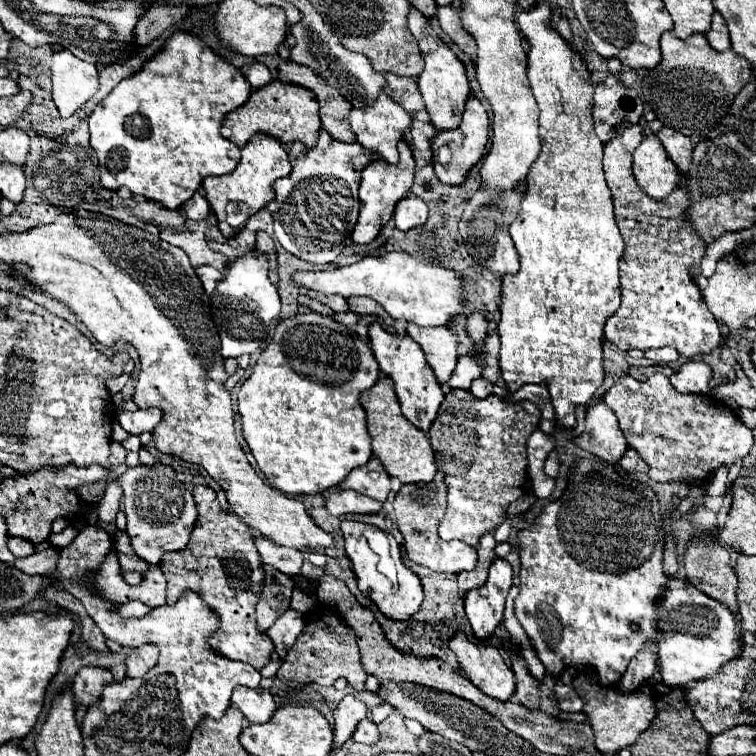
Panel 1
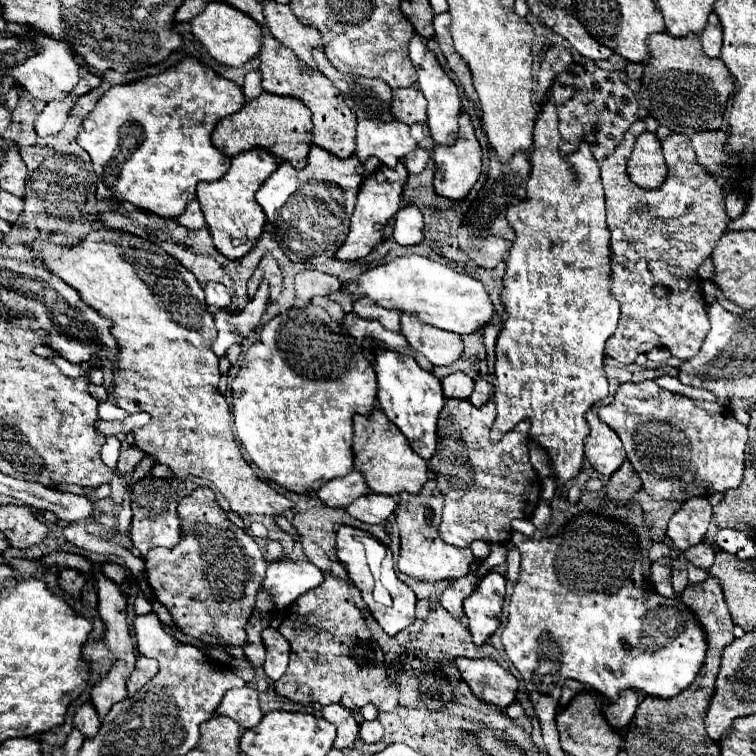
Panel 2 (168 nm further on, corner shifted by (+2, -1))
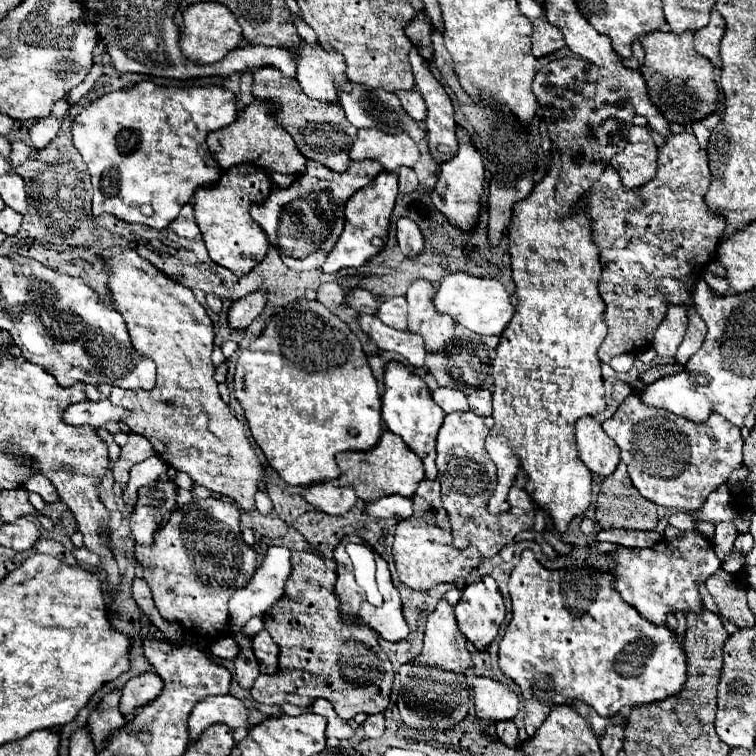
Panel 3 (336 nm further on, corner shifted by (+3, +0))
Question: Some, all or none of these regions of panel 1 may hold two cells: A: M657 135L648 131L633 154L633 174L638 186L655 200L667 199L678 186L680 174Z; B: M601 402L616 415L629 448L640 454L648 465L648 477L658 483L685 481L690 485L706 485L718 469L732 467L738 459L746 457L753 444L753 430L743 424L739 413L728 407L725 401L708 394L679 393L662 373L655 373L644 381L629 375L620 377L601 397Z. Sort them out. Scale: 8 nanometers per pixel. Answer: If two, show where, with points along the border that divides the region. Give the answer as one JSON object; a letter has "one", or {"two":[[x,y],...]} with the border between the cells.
{"A":"one","B":"one"}

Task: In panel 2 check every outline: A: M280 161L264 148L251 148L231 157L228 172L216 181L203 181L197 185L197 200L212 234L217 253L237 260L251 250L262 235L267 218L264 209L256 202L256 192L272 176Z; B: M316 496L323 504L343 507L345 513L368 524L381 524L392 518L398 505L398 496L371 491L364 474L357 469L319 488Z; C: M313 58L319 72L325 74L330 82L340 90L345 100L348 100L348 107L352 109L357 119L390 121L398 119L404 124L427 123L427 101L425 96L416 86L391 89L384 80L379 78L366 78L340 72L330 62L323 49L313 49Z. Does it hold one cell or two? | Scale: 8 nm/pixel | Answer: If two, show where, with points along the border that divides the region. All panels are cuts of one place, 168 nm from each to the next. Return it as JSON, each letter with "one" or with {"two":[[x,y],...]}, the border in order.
{"A":"one","B":{"two":[[371,493],[360,495],[342,506]]},"C":{"two":[[393,89],[389,104],[391,114],[395,118]]}}

